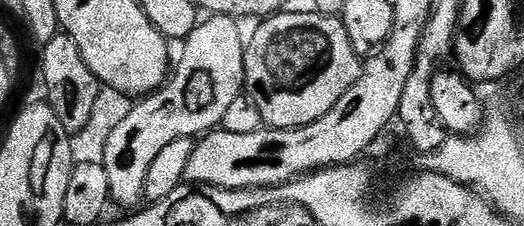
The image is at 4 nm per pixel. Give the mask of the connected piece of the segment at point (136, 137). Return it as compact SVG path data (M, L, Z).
M212 16L209 24L197 23L195 30L183 41L184 53L180 56L180 69L171 73L170 79L159 90L143 97L137 108L132 108L112 128L108 141L104 144L102 163L106 174L110 174L110 190L112 199L118 205L128 210L136 210L145 203L146 185L150 166L170 142L192 140L219 129L224 123L226 110L245 91L244 54L246 51L246 36L240 33L240 28L231 16Z

